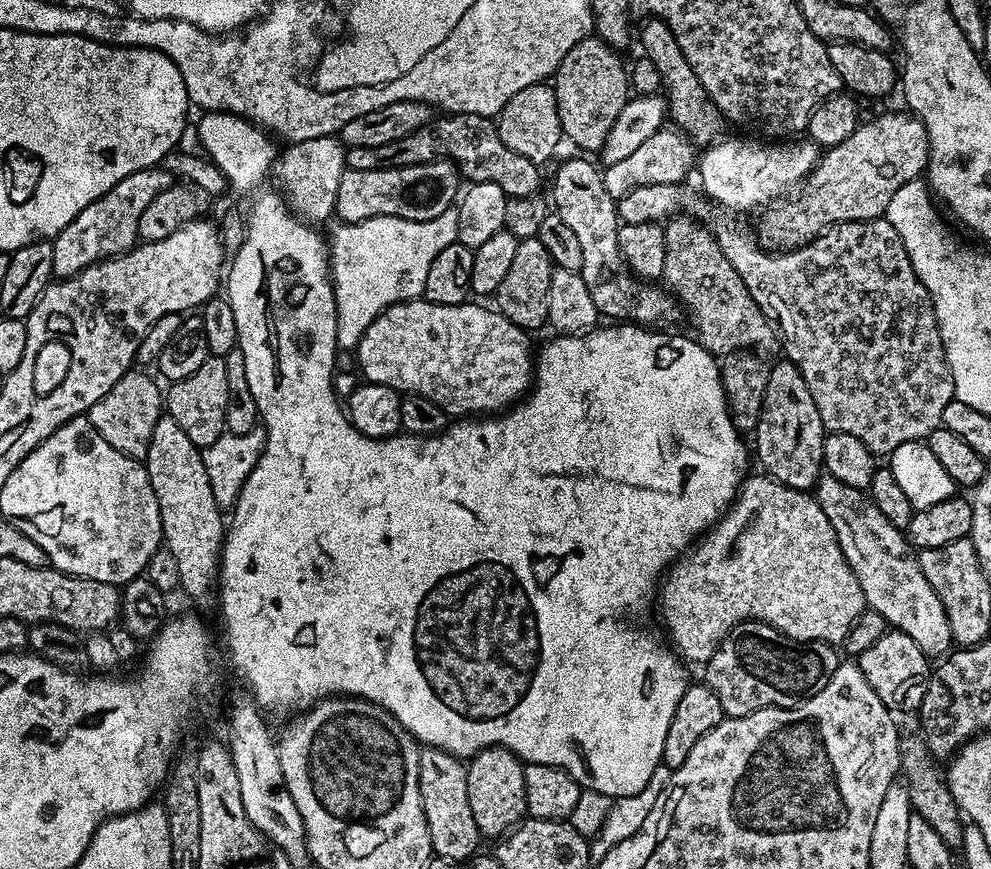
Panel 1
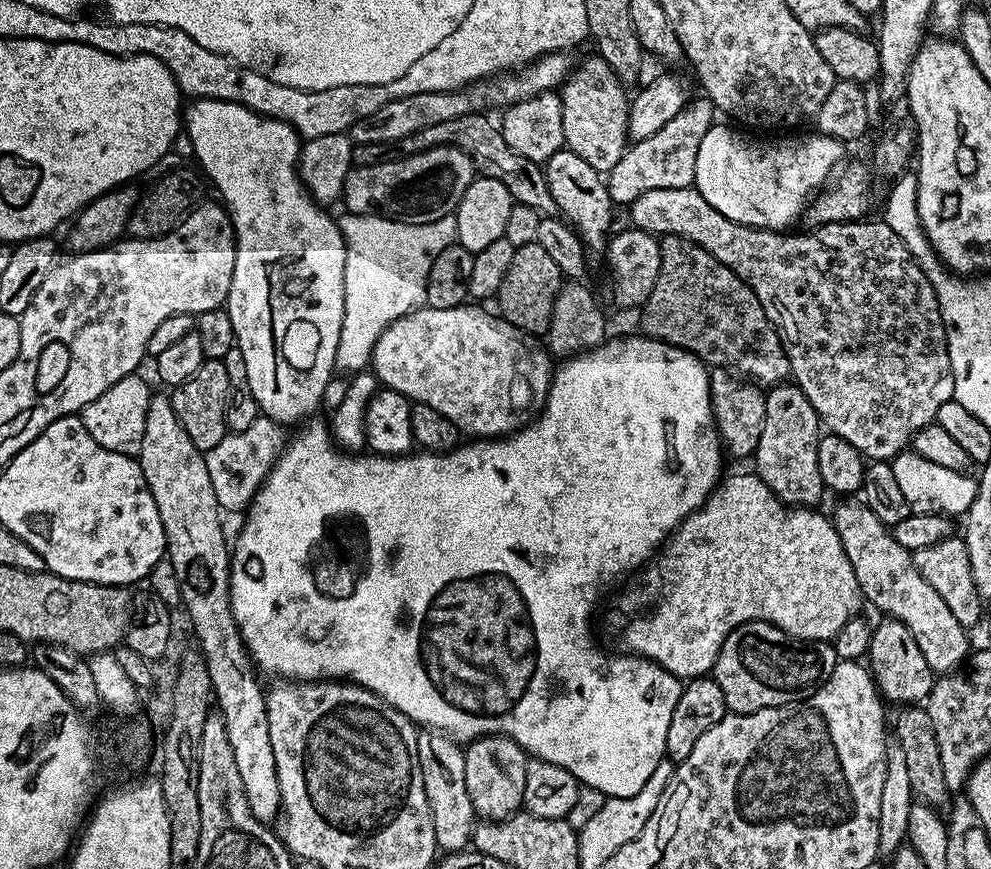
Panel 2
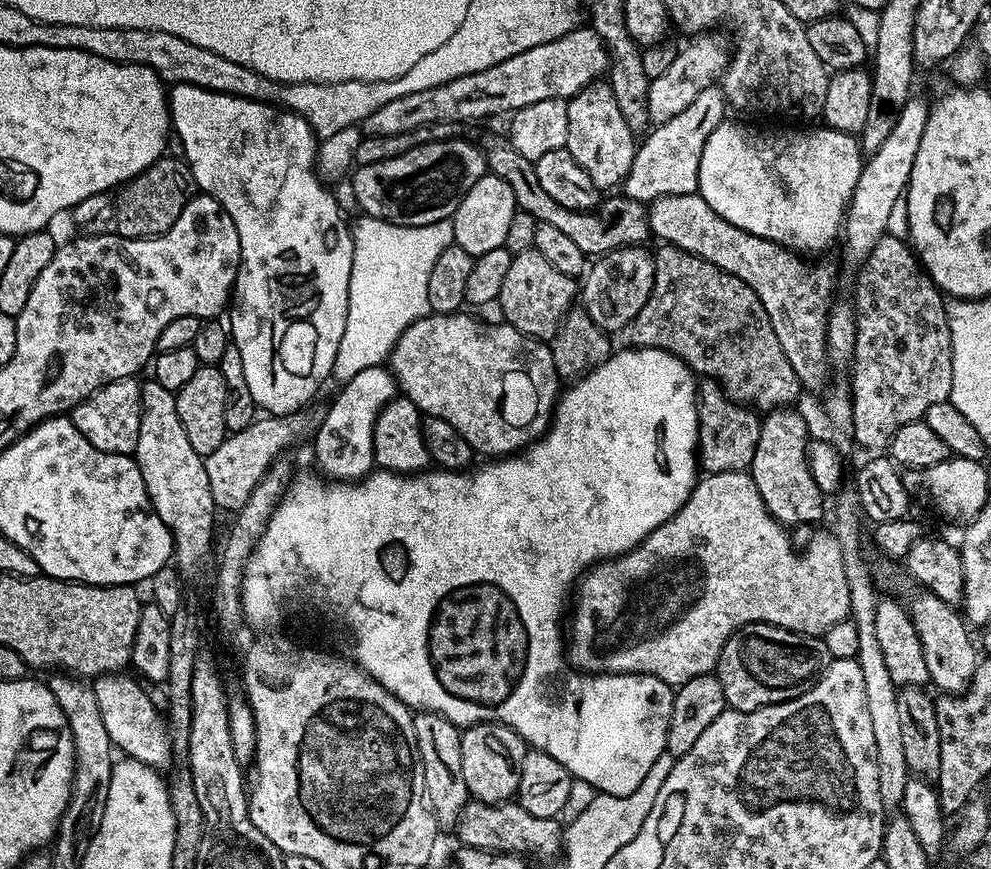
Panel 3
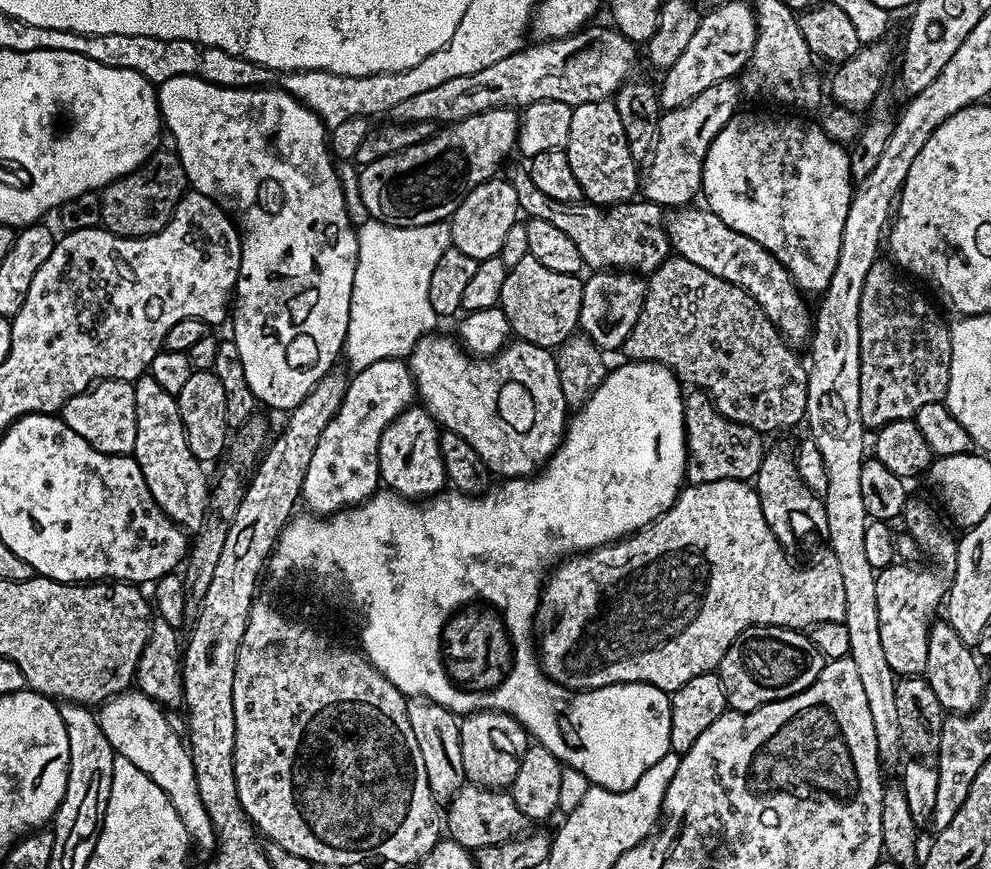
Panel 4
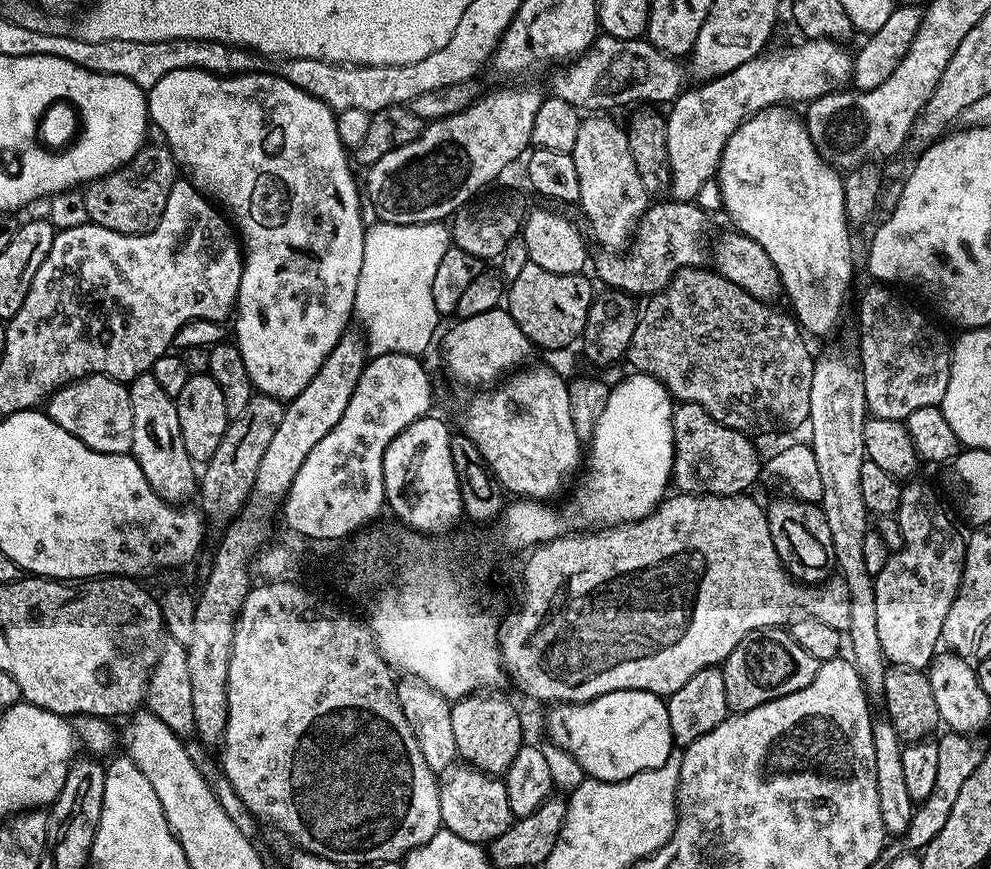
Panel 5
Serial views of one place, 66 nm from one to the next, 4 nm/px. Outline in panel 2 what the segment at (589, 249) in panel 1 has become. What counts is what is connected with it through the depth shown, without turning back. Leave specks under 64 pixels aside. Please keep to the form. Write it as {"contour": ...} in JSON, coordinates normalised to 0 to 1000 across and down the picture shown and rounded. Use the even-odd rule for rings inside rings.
{"contour":[[[566,173],[560,175],[548,190],[549,204],[555,214],[555,223],[561,234],[561,244],[577,259],[594,287],[608,287],[616,275],[614,261],[618,258],[620,236],[614,227],[610,204],[595,186],[583,182],[583,177]]]}

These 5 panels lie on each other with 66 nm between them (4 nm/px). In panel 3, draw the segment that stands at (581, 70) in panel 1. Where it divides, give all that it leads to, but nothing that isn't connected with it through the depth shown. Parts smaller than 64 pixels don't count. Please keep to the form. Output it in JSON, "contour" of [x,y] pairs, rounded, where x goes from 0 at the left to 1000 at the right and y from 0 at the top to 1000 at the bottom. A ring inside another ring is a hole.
{"contour":[[[612,94],[593,97],[587,105],[572,116],[571,163],[569,169],[595,200],[595,209],[606,219],[629,213],[632,200],[636,196],[636,186],[640,186],[640,177],[644,161],[632,145],[632,136],[628,136],[628,127],[620,114],[620,104]]]}

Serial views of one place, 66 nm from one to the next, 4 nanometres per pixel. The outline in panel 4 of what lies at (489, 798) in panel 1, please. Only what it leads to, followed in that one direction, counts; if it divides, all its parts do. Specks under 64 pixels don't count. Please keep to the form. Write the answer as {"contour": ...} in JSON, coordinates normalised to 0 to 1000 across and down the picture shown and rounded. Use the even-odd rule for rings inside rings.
{"contour":[[[474,819],[464,829],[464,857],[466,858],[466,886],[471,901],[497,909],[516,908],[519,891],[527,881],[527,868],[531,868],[535,848],[533,842],[509,819]]]}

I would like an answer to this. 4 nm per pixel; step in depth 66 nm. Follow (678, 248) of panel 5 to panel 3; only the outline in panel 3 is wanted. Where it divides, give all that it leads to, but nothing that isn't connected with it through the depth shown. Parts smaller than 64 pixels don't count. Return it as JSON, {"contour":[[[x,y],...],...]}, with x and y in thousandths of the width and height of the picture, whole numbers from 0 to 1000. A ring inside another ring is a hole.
{"contour":[[[496,157],[492,162],[487,162],[486,174],[491,197],[507,205],[521,224],[522,241],[535,246],[544,257],[554,258],[569,266],[590,295],[604,297],[610,290],[619,290],[622,285],[646,283],[651,280],[650,275],[655,275],[654,242],[647,231],[623,223],[615,230],[613,227],[600,242],[580,244],[567,237],[567,232],[559,232],[559,228],[551,223],[551,219],[543,211],[543,196],[540,188],[527,182],[527,177],[523,177],[523,173],[519,173],[519,168],[512,160],[504,161],[503,158]]]}

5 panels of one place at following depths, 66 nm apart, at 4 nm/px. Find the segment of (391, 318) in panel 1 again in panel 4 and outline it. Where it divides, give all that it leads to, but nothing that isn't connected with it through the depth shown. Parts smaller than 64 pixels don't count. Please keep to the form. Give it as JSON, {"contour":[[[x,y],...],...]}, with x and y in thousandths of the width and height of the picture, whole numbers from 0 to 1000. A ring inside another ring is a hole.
{"contour":[[[433,384],[416,399],[410,418],[420,441],[423,464],[445,494],[466,499],[478,513],[493,544],[505,550],[536,548],[545,542],[560,522],[575,482],[575,468],[568,457],[561,411],[547,398],[529,391],[514,394],[498,410],[477,412],[459,390]]]}

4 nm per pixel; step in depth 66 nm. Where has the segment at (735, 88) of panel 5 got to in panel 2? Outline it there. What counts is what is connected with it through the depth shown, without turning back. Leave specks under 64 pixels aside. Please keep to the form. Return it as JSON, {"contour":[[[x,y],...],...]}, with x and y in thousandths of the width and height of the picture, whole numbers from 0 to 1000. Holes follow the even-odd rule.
{"contour":[[[695,114],[690,125],[676,136],[676,140],[668,145],[668,150],[656,154],[656,159],[635,165],[628,182],[624,182],[624,191],[612,199],[614,227],[618,229],[619,236],[637,237],[645,226],[652,223],[652,219],[699,215],[704,168],[720,144],[718,131],[720,132],[720,123],[715,114]]]}

